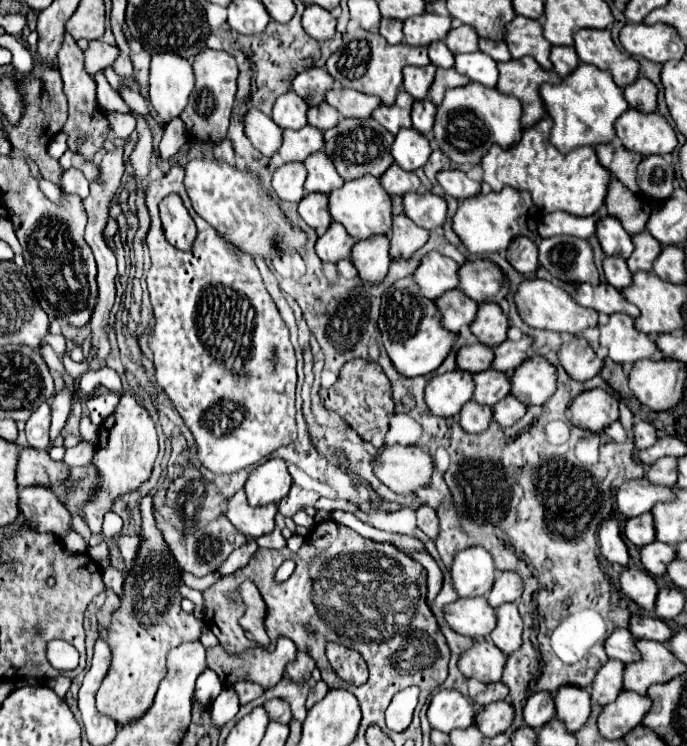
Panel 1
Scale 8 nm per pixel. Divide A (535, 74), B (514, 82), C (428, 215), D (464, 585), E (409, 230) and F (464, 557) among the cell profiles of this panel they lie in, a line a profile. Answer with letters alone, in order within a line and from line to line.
A B
C
D F
E

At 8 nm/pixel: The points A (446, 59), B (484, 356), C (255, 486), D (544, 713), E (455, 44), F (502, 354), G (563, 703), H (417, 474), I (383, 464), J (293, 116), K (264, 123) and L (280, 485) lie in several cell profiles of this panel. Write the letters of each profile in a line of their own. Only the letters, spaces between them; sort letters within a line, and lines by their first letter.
A
B
C L
D
E
F
G
H I
J
K

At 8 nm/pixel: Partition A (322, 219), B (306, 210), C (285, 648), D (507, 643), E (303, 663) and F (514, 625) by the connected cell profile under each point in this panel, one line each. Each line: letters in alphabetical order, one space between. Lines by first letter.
A B
C
D F
E

